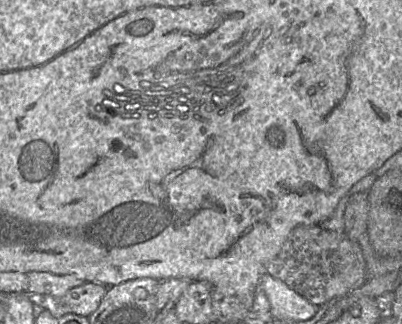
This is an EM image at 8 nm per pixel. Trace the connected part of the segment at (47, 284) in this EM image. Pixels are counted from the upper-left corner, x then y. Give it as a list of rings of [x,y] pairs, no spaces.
[[[32,271],[27,273],[27,293],[49,294],[61,298],[72,288],[84,284],[86,281],[75,275],[57,275],[50,272]]]

